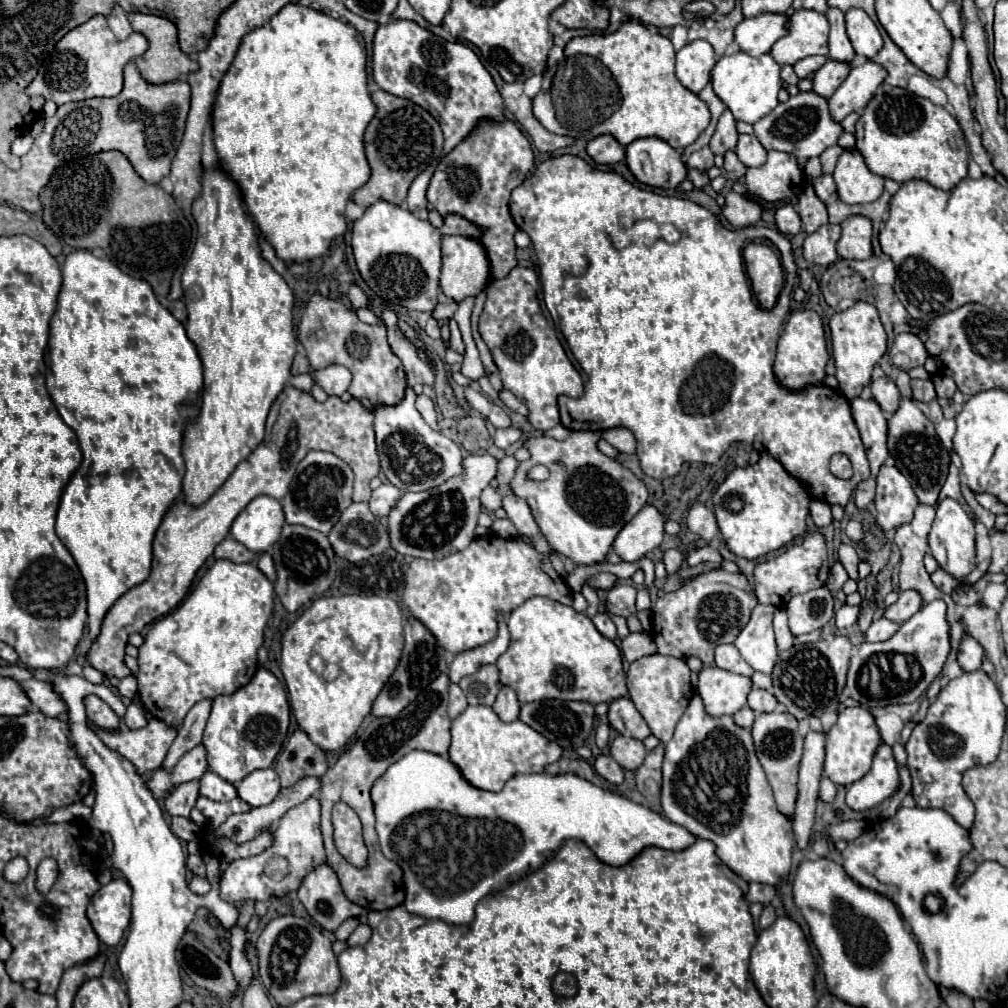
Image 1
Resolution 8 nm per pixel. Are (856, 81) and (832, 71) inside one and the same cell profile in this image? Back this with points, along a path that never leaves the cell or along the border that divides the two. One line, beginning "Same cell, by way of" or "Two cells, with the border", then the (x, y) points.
Two cells, with the border (828, 99), (847, 79), (852, 67)

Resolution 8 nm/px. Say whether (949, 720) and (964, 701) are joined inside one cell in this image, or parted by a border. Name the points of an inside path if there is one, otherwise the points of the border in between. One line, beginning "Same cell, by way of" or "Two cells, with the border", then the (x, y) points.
Same cell, by way of (959, 711)

